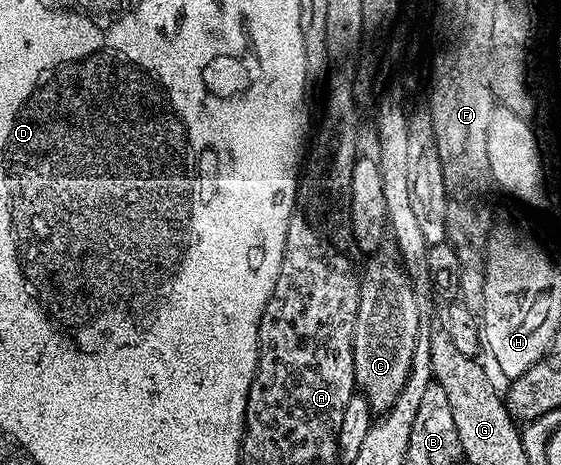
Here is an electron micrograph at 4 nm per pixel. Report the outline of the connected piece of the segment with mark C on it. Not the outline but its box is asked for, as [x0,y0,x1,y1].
[352,248,422,412]

